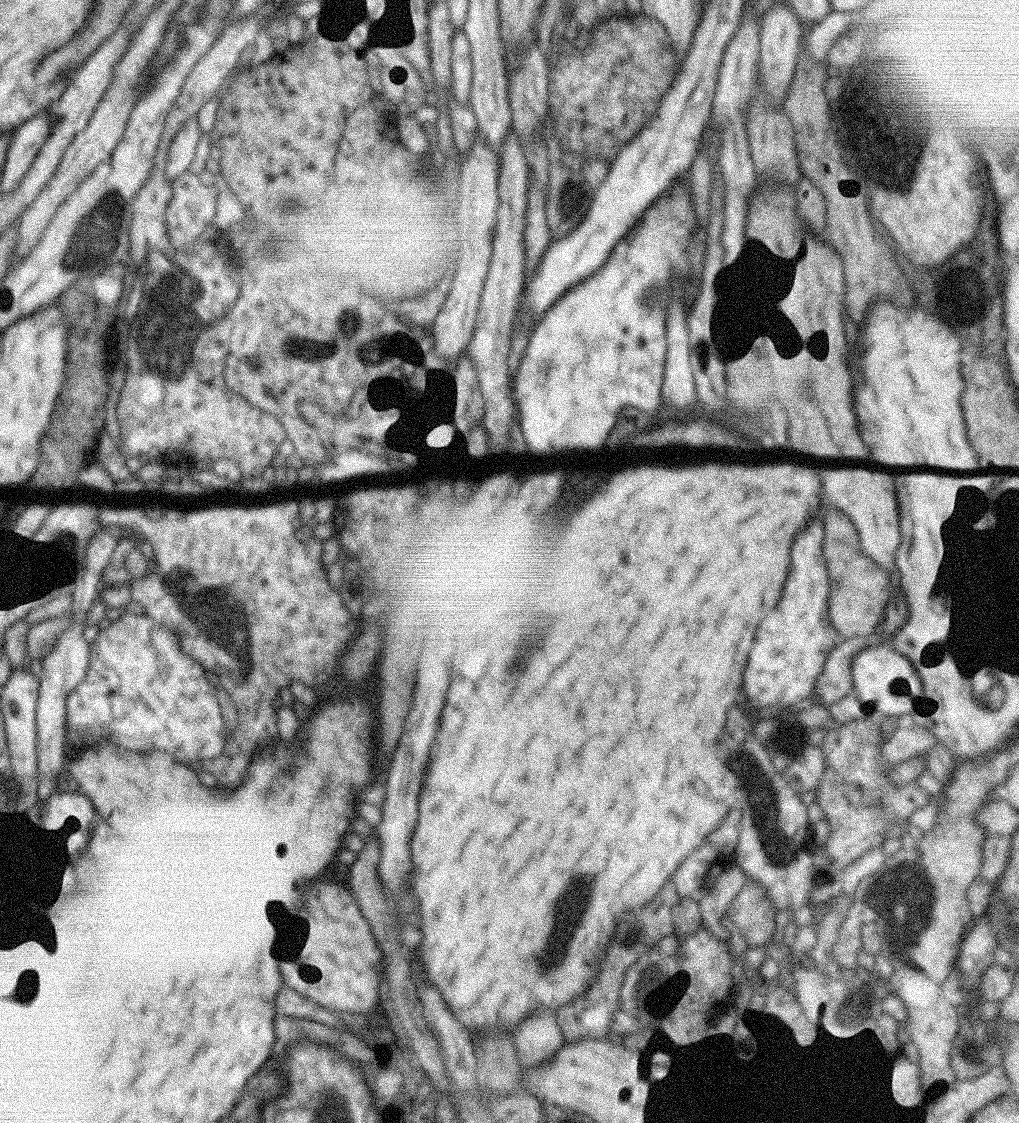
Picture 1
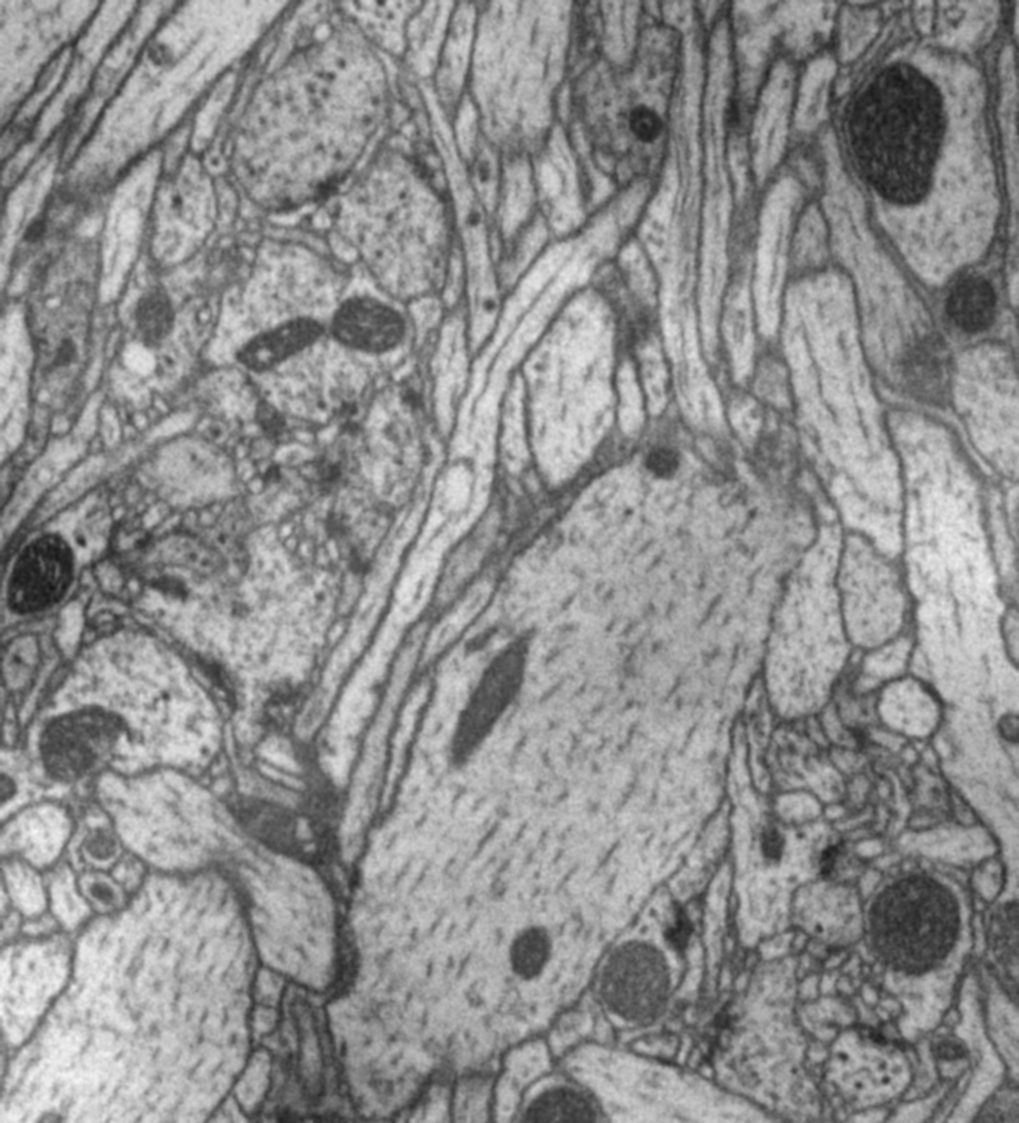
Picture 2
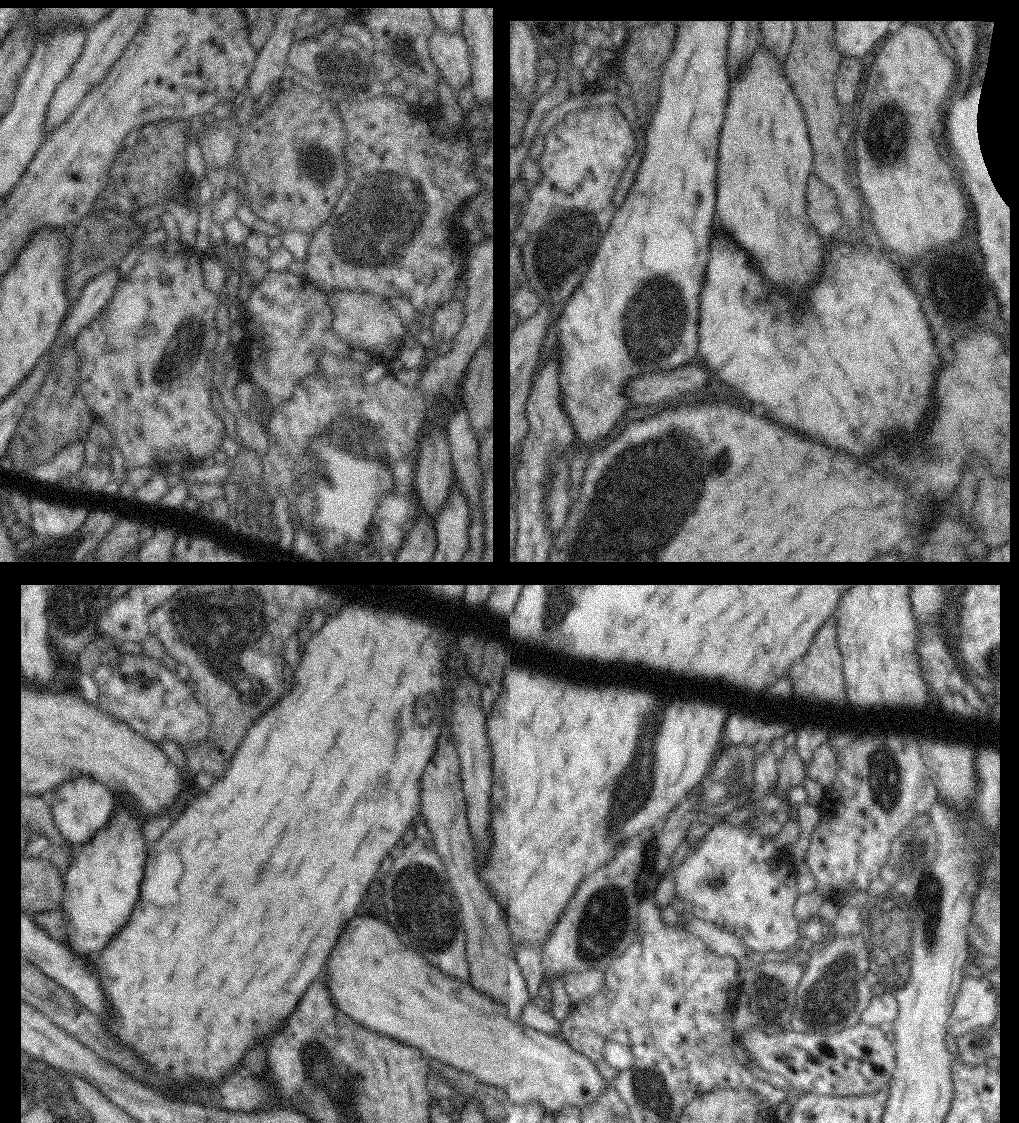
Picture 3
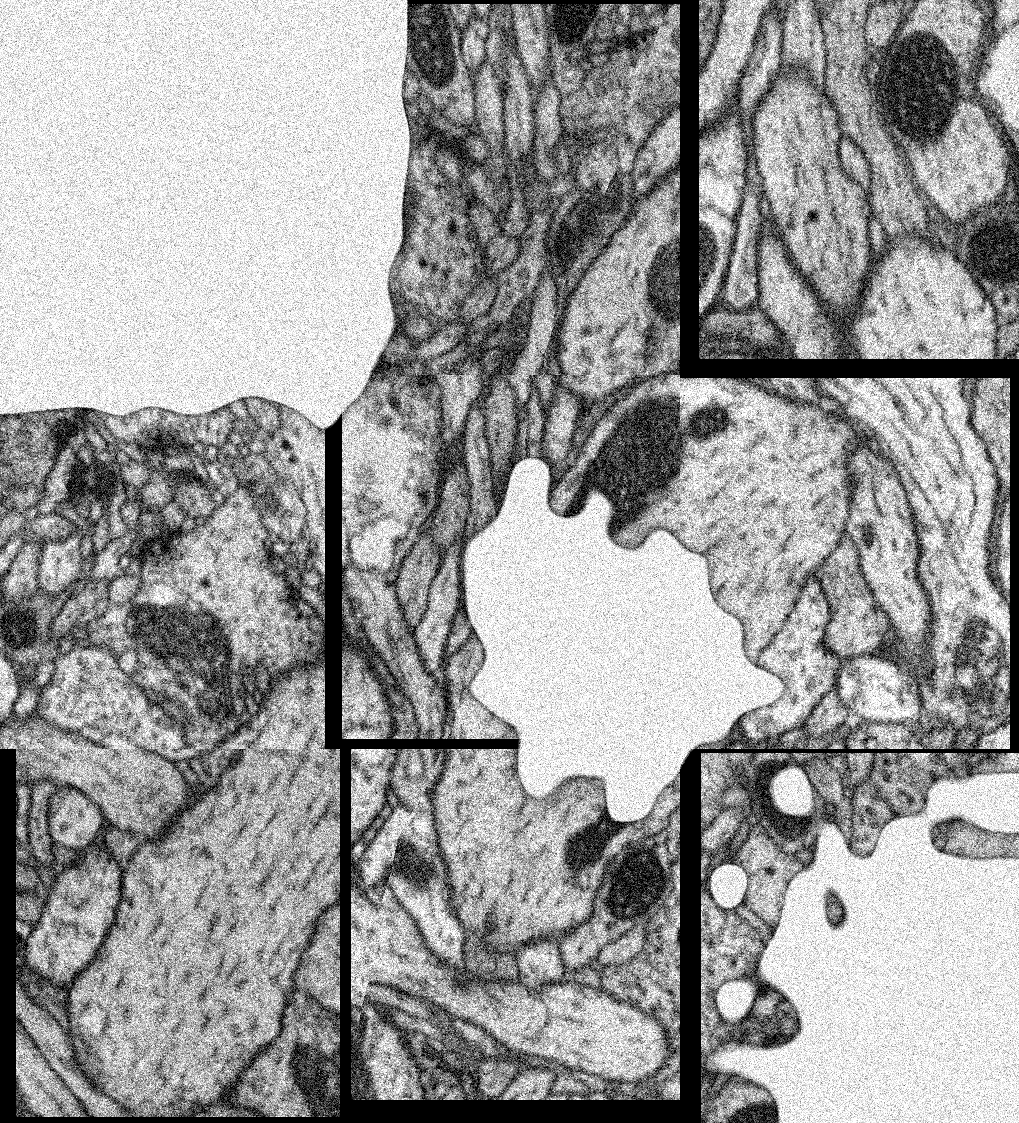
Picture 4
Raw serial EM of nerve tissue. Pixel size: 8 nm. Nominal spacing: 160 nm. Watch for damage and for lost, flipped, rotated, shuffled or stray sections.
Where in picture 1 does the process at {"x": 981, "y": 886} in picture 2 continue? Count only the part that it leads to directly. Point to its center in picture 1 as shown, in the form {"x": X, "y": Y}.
{"x": 997, "y": 849}

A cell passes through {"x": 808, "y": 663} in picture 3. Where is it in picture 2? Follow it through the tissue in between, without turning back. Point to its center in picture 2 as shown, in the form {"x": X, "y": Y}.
{"x": 873, "y": 605}

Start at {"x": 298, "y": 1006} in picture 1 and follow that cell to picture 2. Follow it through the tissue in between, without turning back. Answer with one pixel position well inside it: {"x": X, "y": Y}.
{"x": 268, "y": 989}

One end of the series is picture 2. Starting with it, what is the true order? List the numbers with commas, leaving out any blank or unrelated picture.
2, 1, 4, 3

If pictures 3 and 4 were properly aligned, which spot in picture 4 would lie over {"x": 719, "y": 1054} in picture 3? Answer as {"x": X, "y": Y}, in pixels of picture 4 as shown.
{"x": 761, "y": 1030}

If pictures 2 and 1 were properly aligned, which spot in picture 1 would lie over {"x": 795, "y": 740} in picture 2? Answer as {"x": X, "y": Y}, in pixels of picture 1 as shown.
{"x": 783, "y": 716}

